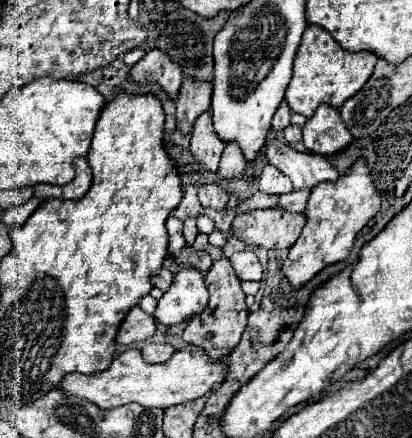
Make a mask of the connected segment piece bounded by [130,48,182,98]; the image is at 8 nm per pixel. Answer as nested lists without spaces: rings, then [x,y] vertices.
[[[160,48],[148,50],[148,54],[132,66],[130,76],[136,82],[156,82],[160,84],[170,98],[176,98],[182,84],[182,68]]]

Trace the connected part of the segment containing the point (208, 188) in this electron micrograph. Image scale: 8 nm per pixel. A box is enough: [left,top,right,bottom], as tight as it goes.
[198,182,230,210]

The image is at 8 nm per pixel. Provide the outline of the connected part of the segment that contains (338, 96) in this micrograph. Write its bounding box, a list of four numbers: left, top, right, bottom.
[284,26,378,118]

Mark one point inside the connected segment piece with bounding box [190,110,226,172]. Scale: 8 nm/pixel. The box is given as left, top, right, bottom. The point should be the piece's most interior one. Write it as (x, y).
(205, 145)

